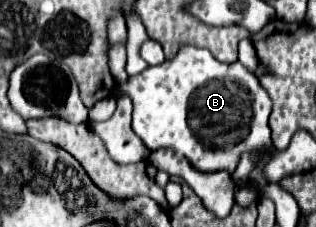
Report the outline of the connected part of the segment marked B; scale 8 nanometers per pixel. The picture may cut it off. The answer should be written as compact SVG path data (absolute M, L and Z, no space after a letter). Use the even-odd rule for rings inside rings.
M183 46L173 60L159 66L145 68L137 76L129 76L127 82L119 82L115 98L125 94L133 100L133 130L149 150L171 146L203 172L237 168L243 152L259 152L259 164L251 172L255 188L263 188L267 182L261 168L273 158L271 146L271 98L241 62L219 62L209 50Z

